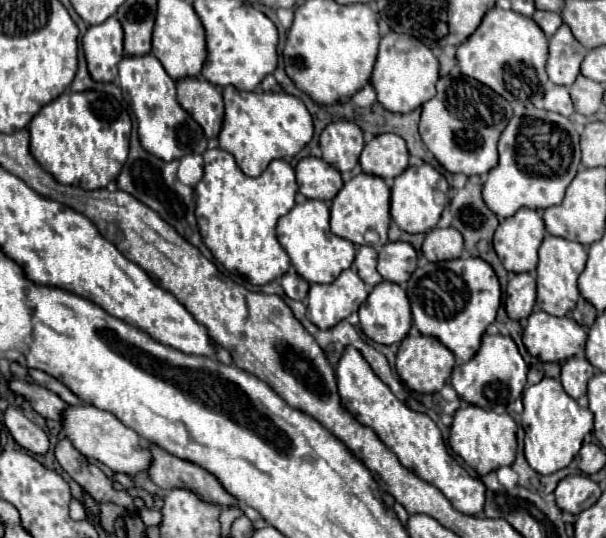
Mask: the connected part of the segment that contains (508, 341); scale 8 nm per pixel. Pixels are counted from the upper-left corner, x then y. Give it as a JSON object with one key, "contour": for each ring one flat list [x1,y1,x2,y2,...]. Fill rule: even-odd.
{"contour":[[484,335,482,347,474,355,474,359,454,367,452,371,452,387,456,389,458,397,484,407,484,409,496,409,496,407,508,407,512,401,516,401,526,385,526,373,528,365,524,363,516,343,512,337,506,335]]}

